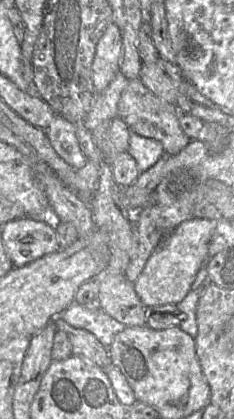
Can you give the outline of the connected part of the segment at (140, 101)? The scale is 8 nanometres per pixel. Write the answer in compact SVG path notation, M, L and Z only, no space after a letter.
M138 78L128 80L118 101L117 114L131 132L161 142L167 156L175 156L189 143L189 137L180 128L176 105L153 94Z

